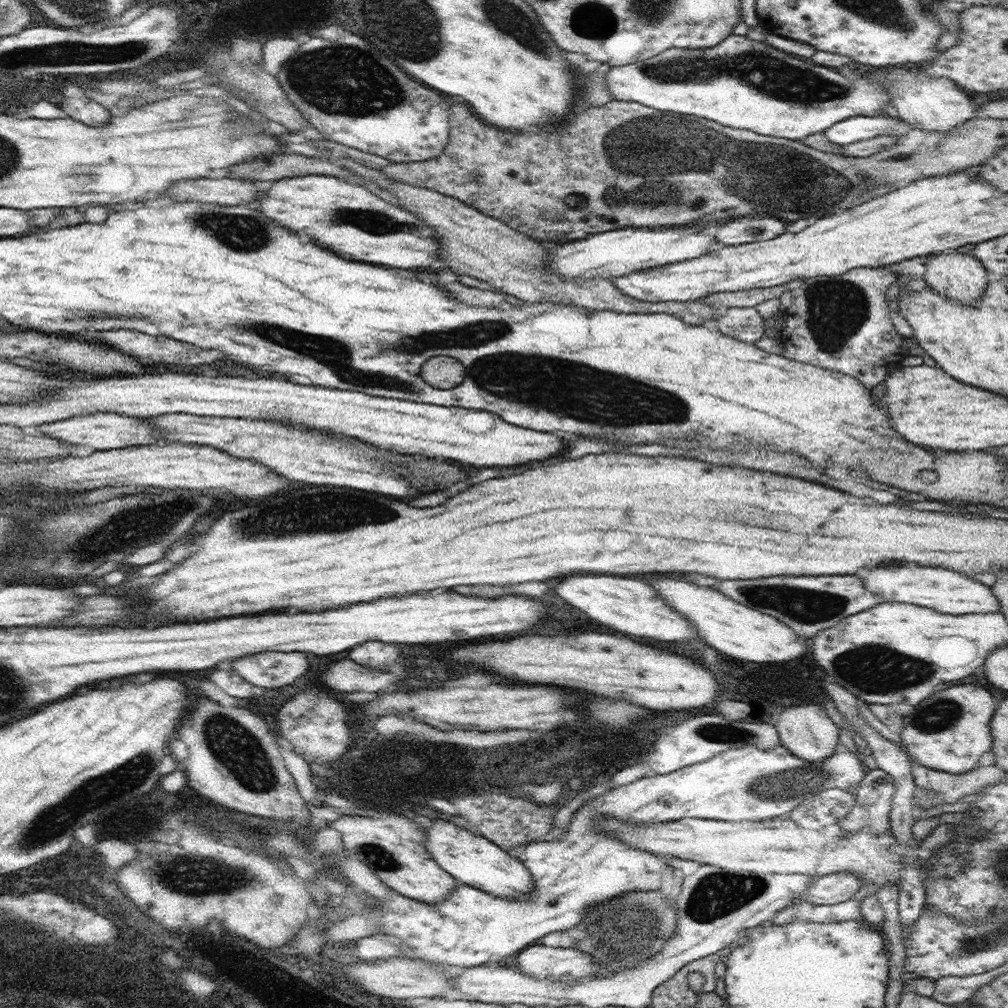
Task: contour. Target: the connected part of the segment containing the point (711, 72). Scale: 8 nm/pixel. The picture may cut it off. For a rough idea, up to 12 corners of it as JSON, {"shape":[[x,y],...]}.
{"shape":[[732,34],[612,67],[616,100],[798,141],[891,104]]}

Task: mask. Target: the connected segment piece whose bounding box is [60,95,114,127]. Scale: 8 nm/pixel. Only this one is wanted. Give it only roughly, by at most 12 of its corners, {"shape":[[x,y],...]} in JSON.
{"shape":[[84,95],[65,98],[60,106],[69,117],[94,127],[114,112]]}

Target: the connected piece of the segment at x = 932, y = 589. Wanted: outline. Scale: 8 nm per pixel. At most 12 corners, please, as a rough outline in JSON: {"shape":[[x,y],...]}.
{"shape":[[932,566],[876,568],[890,602],[944,614],[1000,612],[990,586]]}

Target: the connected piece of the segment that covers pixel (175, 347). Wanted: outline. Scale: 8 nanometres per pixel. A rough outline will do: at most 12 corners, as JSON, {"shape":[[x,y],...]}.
{"shape":[[100,330],[96,340],[156,362],[210,364],[225,356],[167,336]]}

